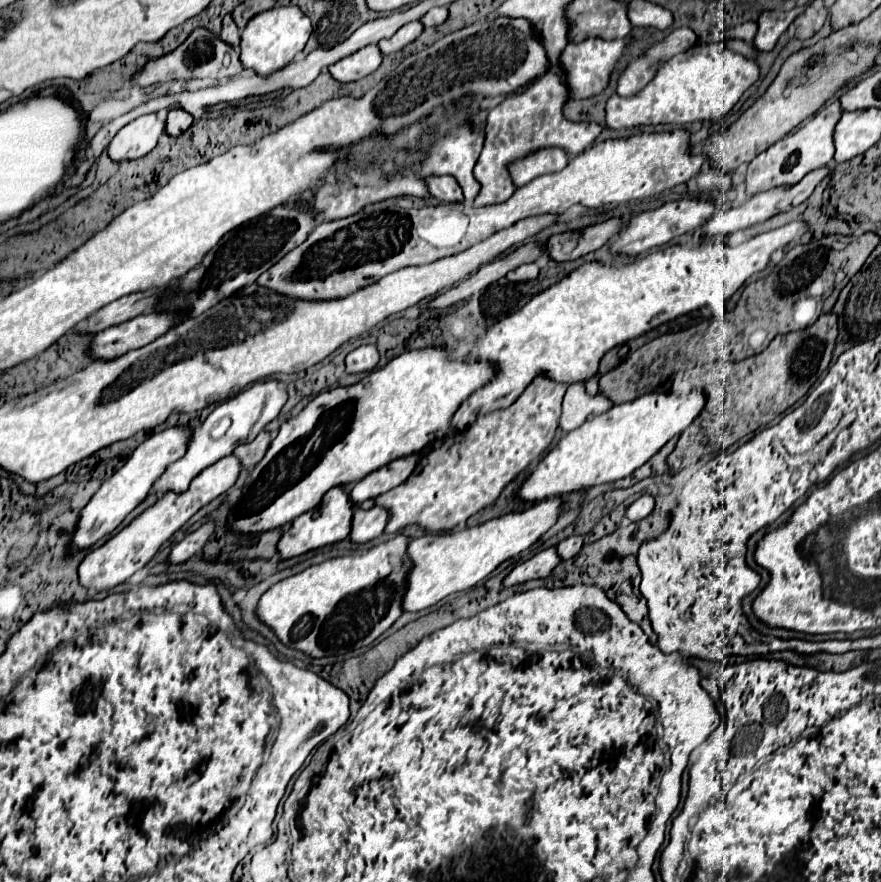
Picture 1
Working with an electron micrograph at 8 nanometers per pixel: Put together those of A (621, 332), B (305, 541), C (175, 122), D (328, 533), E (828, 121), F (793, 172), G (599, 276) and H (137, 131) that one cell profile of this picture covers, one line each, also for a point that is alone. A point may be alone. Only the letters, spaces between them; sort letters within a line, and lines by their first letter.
A G
B D
C
E F
H

